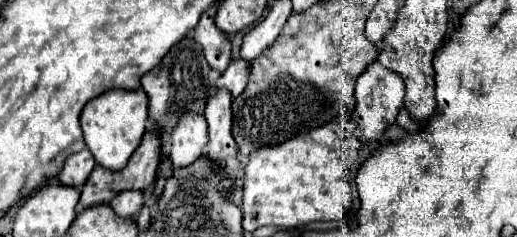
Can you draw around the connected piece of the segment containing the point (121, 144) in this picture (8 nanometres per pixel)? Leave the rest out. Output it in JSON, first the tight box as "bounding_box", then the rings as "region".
{"bounding_box":[82,88,148,170],"region":[[[110,88],[108,92],[102,92],[100,96],[92,98],[82,114],[82,132],[86,146],[90,148],[96,164],[110,168],[110,170],[120,170],[132,156],[132,152],[138,148],[144,132],[146,132],[146,122],[148,122],[148,96],[144,96],[144,90],[122,90],[122,88]]]}

